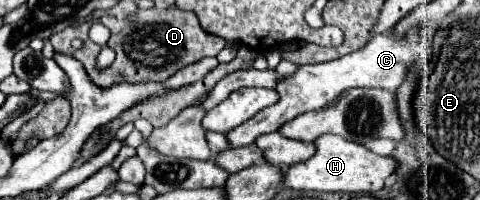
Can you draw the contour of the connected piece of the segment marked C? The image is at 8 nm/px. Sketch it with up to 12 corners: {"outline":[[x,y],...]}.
{"outline":[[436,27],[408,45],[392,33],[278,79],[280,99],[228,133],[254,143],[346,89],[396,91],[412,63],[430,67]]}

